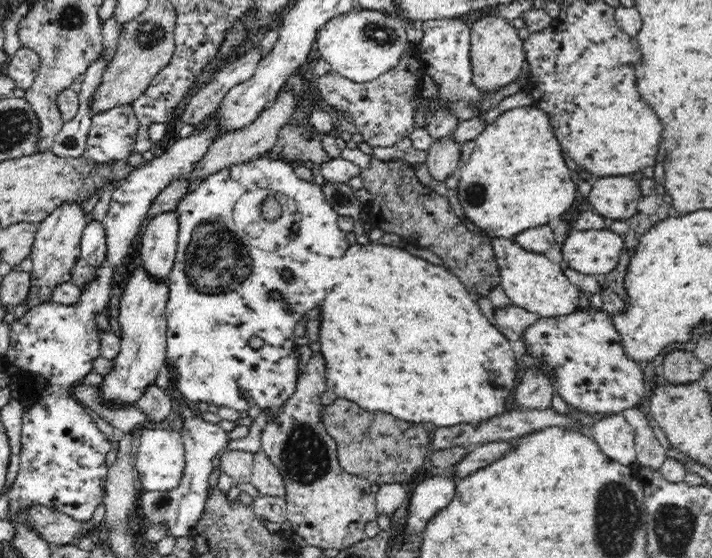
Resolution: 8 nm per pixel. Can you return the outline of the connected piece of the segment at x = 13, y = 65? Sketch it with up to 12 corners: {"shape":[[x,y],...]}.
{"shape":[[20,47],[4,73],[27,91],[40,70],[40,55]]}

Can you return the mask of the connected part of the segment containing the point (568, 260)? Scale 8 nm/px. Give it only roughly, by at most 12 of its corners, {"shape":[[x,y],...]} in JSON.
{"shape":[[573,228],[561,265],[605,276],[618,264],[620,235]]}

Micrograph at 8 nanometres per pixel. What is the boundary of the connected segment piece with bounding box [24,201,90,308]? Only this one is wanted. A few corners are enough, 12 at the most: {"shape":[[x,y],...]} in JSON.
{"shape":[[82,201],[38,223],[28,308],[70,281],[90,220]]}

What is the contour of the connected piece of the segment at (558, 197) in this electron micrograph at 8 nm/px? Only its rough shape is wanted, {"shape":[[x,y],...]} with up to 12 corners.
{"shape":[[498,116],[460,165],[474,225],[558,222],[576,186],[550,116]]}

